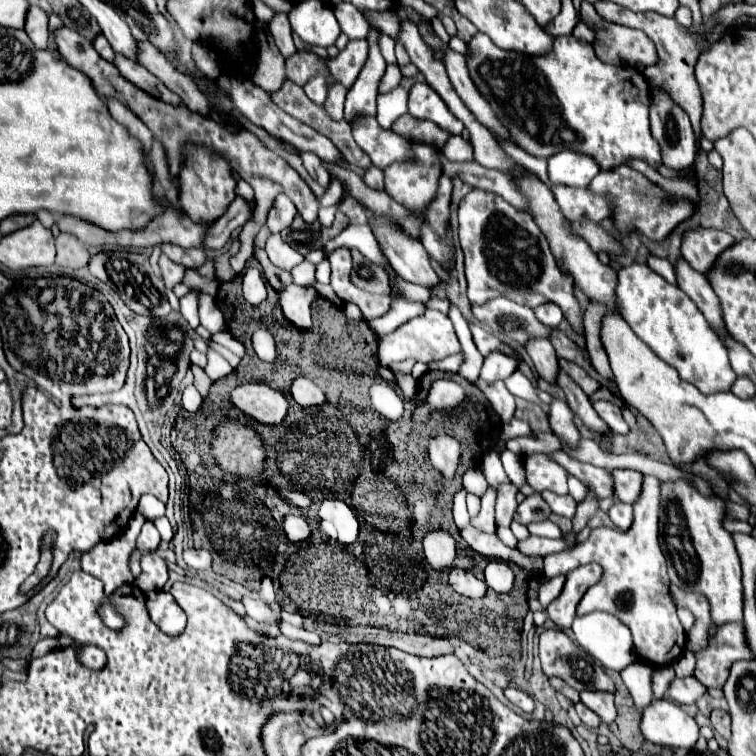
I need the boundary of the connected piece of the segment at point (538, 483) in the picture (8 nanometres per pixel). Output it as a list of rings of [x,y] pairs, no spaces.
[[[535,453],[525,458],[527,484],[537,490],[553,490],[555,494],[569,494],[568,473],[557,462],[549,458],[546,454]]]

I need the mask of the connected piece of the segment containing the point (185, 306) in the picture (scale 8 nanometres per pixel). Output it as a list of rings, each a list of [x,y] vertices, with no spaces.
[[[187,294],[181,298],[181,314],[189,322],[191,328],[199,326],[199,316],[197,316],[197,298],[199,294]]]

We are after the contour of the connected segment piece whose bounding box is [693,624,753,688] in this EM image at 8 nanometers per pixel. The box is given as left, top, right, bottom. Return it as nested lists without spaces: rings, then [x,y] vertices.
[[[741,624],[717,626],[717,634],[709,638],[709,646],[697,654],[697,668],[693,676],[707,688],[723,686],[733,662],[739,660],[753,660],[745,628]]]

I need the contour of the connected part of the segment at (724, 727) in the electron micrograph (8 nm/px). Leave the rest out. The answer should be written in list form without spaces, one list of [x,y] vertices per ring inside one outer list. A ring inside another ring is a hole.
[[[713,710],[711,712],[711,724],[713,724],[713,730],[717,734],[721,734],[727,740],[731,738],[731,716],[725,710]]]

